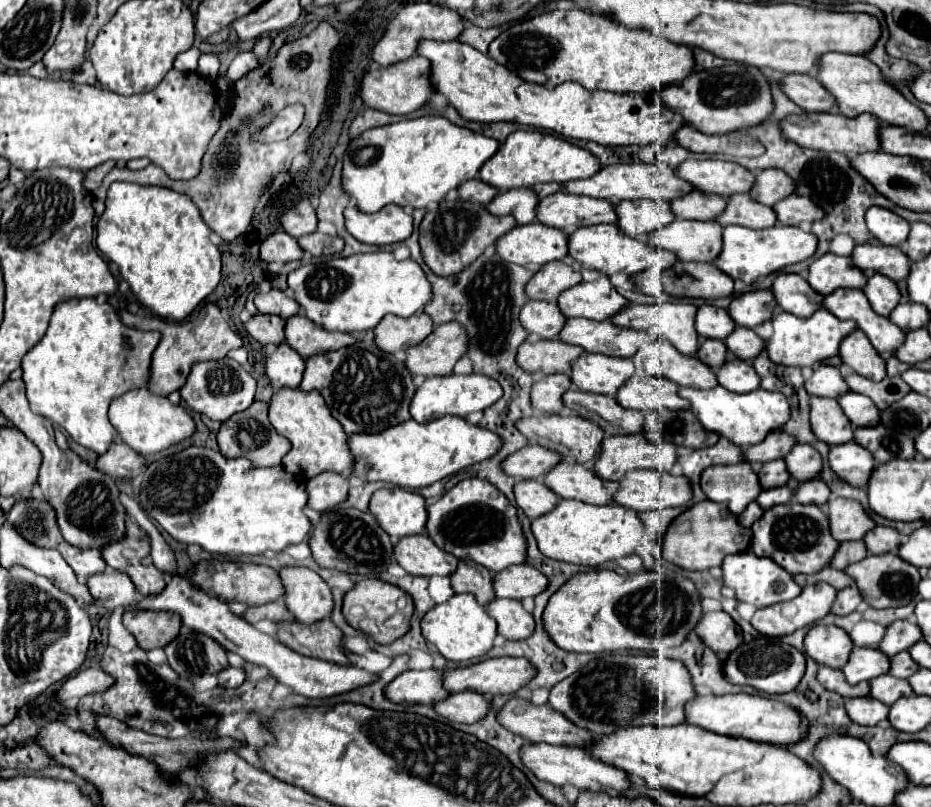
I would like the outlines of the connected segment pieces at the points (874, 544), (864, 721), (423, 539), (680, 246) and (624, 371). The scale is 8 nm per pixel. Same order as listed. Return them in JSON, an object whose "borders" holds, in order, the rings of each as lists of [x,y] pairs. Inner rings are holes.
{"borders":[[[[876,526],[864,536],[864,544],[868,554],[884,554],[884,552],[896,552],[900,544],[900,534],[894,528]]],[[[868,696],[848,698],[844,708],[846,708],[850,720],[854,720],[856,724],[862,724],[862,726],[874,726],[880,720],[884,720],[886,714],[888,714],[886,704],[882,704],[882,702],[874,700],[874,698],[868,698]]],[[[404,536],[394,544],[396,562],[412,576],[450,576],[458,560],[440,550],[428,536]]],[[[674,220],[648,236],[650,244],[674,252],[686,262],[712,262],[722,248],[722,226],[716,222]]],[[[584,352],[572,364],[572,384],[584,392],[616,394],[616,390],[634,374],[632,358],[614,360],[614,356],[594,356]]]]}

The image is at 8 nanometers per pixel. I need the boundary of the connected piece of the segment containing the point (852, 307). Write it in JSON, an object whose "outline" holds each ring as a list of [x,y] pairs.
{"outline":[[[838,288],[832,294],[824,296],[822,308],[832,312],[840,320],[854,320],[880,354],[894,352],[904,342],[906,334],[888,318],[876,314],[862,290]]]}

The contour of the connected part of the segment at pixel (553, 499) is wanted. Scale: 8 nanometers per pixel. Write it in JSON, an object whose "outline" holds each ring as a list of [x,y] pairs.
{"outline":[[[518,480],[514,484],[514,496],[516,504],[524,510],[530,520],[550,512],[558,502],[558,496],[540,480]]]}

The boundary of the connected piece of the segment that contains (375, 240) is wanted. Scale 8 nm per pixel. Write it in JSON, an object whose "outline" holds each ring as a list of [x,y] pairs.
{"outline":[[[388,204],[386,208],[366,214],[354,206],[344,210],[346,230],[362,244],[394,244],[402,242],[412,234],[412,216],[408,210],[396,204]]]}

